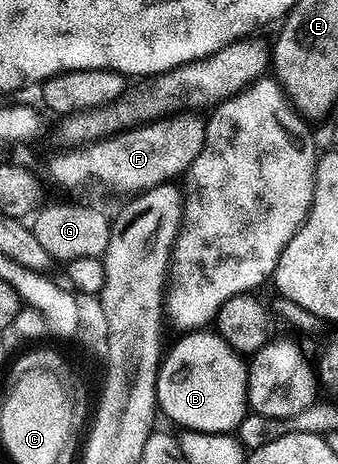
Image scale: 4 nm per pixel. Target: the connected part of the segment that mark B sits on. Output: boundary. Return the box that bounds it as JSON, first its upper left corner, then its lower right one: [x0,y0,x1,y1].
[155,331,247,434]

